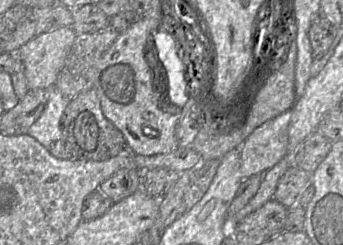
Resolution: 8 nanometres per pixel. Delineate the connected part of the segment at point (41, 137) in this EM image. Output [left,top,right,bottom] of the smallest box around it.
[28,86,70,148]

